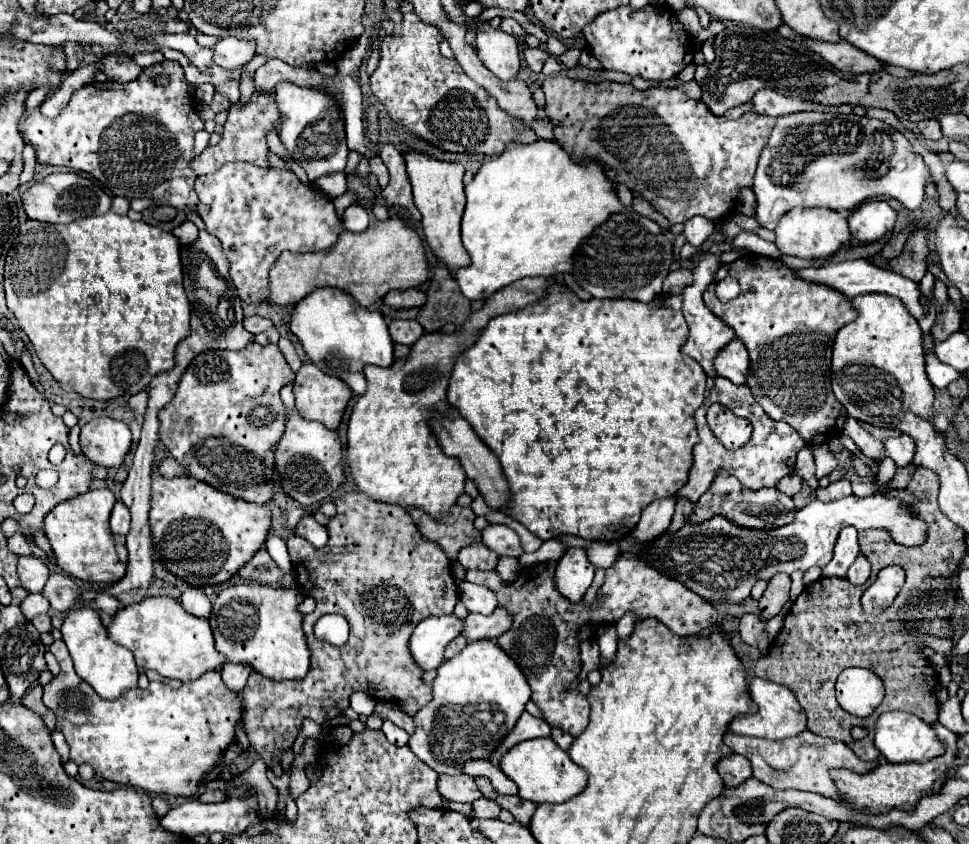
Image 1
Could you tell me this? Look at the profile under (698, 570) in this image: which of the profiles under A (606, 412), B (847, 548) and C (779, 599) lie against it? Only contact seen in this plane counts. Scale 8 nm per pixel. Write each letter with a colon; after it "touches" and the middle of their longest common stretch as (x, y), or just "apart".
A: touches (623, 536)
B: touches (836, 539)
C: touches (778, 573)

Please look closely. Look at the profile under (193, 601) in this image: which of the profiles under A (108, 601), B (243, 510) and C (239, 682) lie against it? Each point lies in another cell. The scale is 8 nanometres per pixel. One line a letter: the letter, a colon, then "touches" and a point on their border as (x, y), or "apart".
A: apart
B: touches (197, 586)
C: apart

